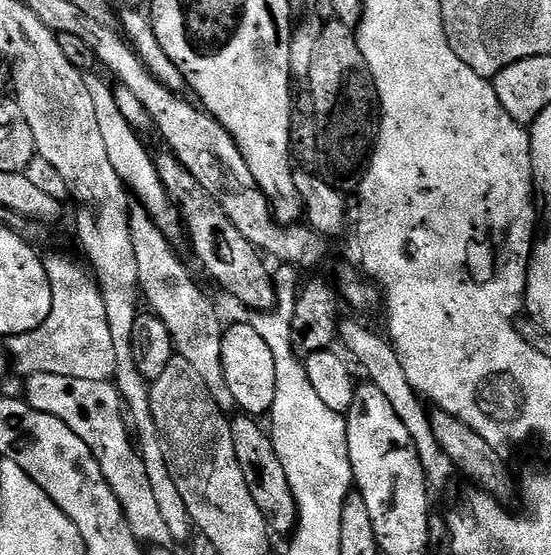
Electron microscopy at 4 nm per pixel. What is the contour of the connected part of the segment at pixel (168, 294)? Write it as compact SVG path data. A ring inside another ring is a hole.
M141 206L131 209L131 233L133 234L133 254L137 256L137 278L139 291L152 313L165 322L176 353L185 362L197 369L197 374L205 382L213 402L224 410L235 408L235 399L225 382L225 370L221 358L221 346L225 324L219 321L215 304L199 289L197 281L191 277L189 269L183 265L181 257L175 253L176 245L168 240L166 234L153 222L153 218Z

